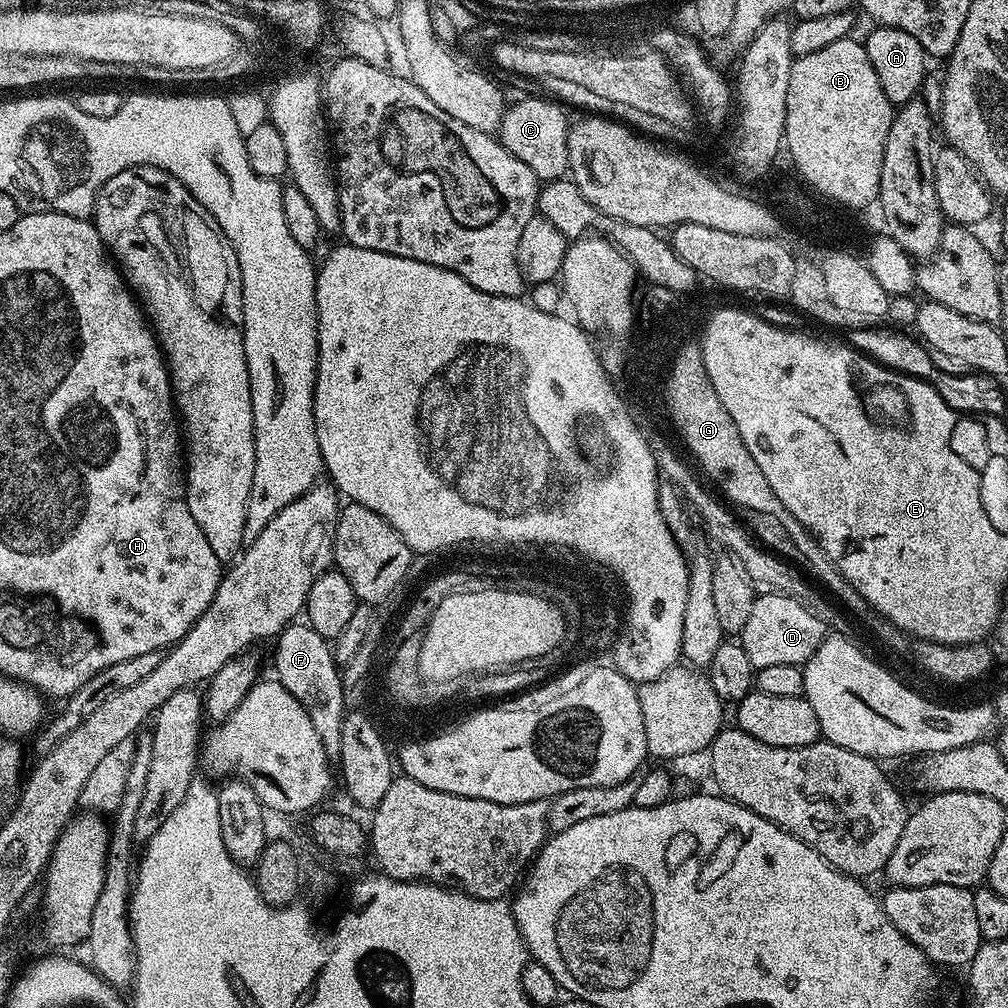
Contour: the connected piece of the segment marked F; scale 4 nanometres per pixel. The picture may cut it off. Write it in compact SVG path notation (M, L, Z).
M293 622L275 637L274 644L276 644L275 679L279 680L286 690L290 690L290 694L294 694L298 702L302 702L306 714L310 714L310 722L314 722L314 730L318 730L318 738L322 738L322 746L329 763L339 763L342 722L346 715L346 707L343 700L341 669L336 663L329 641L316 633L311 624Z

